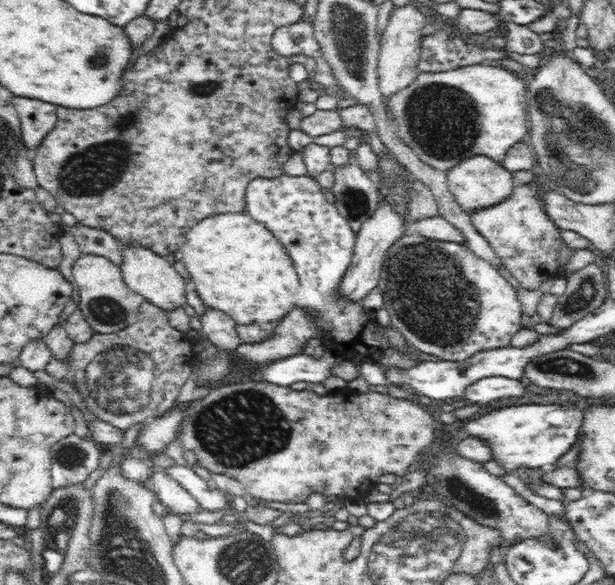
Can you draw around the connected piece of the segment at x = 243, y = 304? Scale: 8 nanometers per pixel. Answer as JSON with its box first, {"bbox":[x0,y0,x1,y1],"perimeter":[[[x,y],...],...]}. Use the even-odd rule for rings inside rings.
{"bbox":[182,212,299,325],"perimeter":[[[247,212],[215,214],[198,221],[188,233],[182,248],[182,260],[191,276],[190,286],[196,289],[204,304],[222,310],[238,325],[259,322],[264,325],[280,321],[297,301],[299,276],[284,245]]]}

